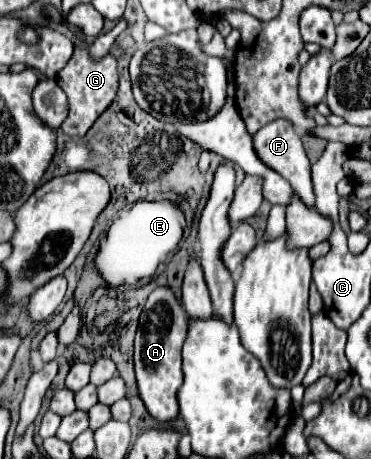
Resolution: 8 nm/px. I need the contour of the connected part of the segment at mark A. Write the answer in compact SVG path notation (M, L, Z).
M156 288L140 314L140 324L134 340L134 372L138 384L138 396L144 402L148 414L158 422L172 422L178 416L176 388L182 384L182 364L180 348L188 332L188 318L174 298L170 288Z

